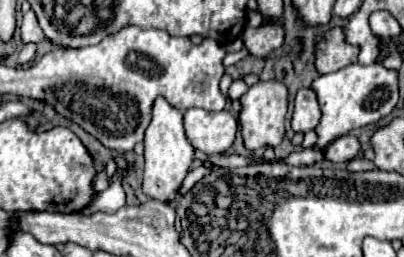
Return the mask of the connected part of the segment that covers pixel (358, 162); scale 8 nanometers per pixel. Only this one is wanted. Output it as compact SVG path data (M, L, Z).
M356 157L347 164L347 170L349 172L368 171L373 170L375 168L376 166L374 165L372 160L366 160L362 157Z

